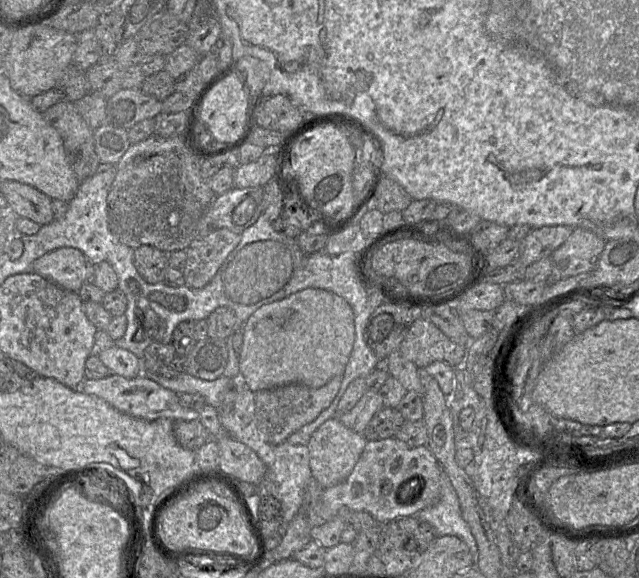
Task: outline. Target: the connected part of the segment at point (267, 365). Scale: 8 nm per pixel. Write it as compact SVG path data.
M306 288L259 307L243 326L243 345L239 357L240 376L254 393L288 384L320 388L332 378L343 376L355 342L354 312L341 296L318 288Z

